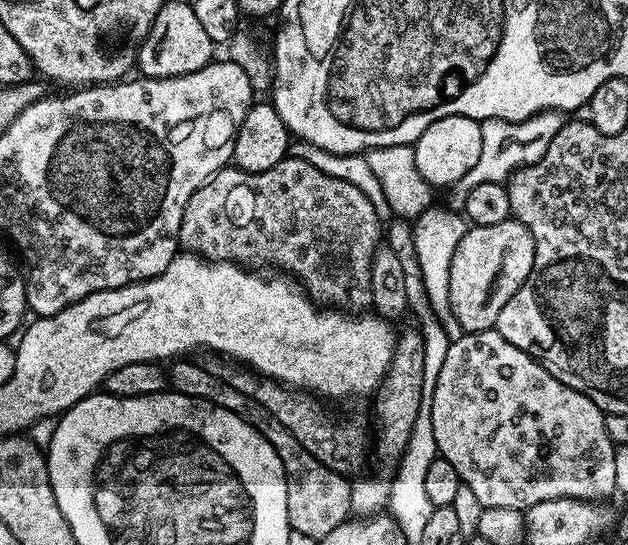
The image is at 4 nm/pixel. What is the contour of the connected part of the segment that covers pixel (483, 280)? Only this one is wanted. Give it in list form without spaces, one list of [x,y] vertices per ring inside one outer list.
[[[514,217],[501,221],[501,225],[468,226],[449,265],[449,305],[464,332],[494,328],[509,297],[513,297],[529,277],[534,256],[533,233]]]

